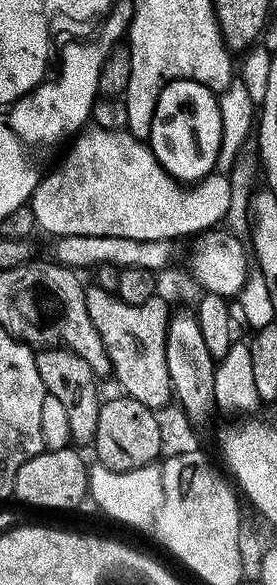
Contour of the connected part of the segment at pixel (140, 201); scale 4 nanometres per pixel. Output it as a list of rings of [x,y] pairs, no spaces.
[[[87,126],[70,141],[71,149],[67,157],[40,179],[31,193],[29,207],[35,215],[35,223],[40,229],[52,232],[52,237],[67,235],[112,236],[131,239],[169,239],[182,241],[182,236],[194,238],[202,233],[218,229],[229,214],[231,197],[231,177],[216,170],[196,184],[184,186],[174,180],[159,165],[144,141],[138,140],[124,130],[101,129]]]

